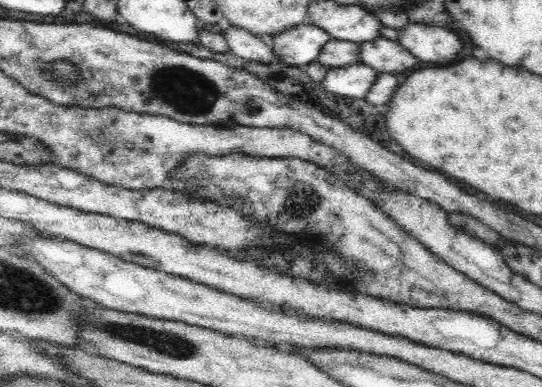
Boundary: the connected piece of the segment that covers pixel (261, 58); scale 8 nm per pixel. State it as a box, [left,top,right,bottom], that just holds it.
[222,26,276,64]

